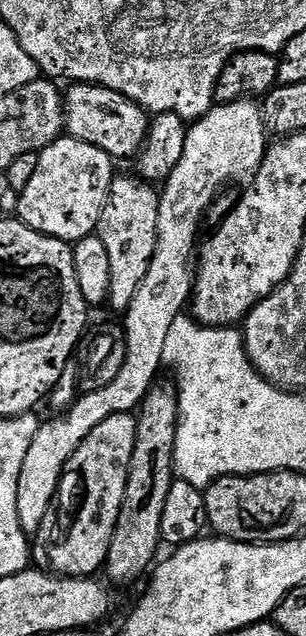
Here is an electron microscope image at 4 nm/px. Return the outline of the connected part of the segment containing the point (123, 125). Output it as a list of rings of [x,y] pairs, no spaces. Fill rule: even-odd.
[[[71,83],[64,92],[66,105],[65,131],[80,142],[88,142],[104,150],[111,158],[118,156],[137,157],[146,144],[150,133],[151,117],[146,109],[133,104],[128,97],[102,88],[99,84]],[[70,88],[70,89],[69,89]]]

